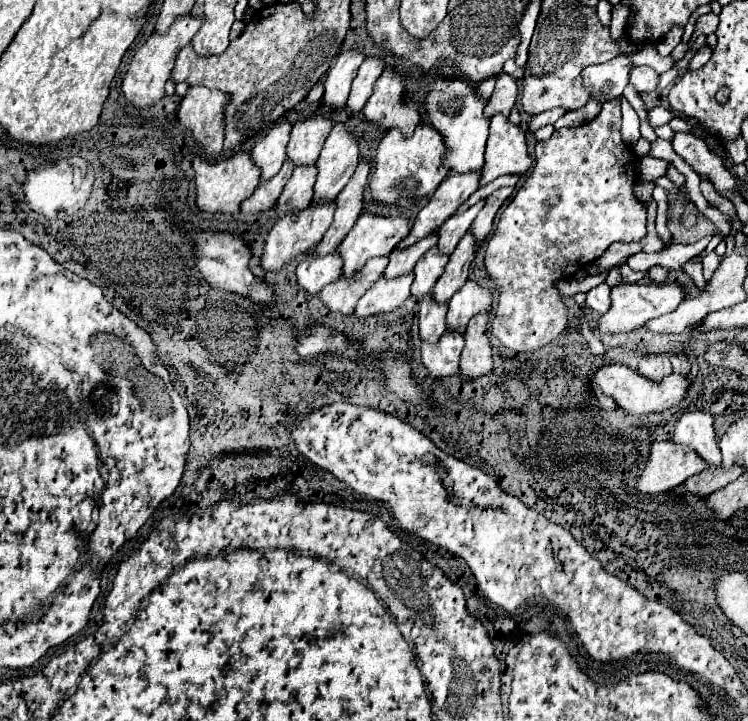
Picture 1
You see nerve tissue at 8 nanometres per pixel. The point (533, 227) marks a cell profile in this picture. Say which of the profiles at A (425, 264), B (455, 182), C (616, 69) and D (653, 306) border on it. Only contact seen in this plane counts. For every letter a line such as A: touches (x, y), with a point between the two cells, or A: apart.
A: apart
B: apart
C: touches (611, 99)
D: apart

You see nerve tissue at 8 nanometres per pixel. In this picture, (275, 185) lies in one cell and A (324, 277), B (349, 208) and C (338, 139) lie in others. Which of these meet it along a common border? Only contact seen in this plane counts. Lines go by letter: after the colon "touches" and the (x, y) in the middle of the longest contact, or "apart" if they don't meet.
A: apart
B: apart
C: apart

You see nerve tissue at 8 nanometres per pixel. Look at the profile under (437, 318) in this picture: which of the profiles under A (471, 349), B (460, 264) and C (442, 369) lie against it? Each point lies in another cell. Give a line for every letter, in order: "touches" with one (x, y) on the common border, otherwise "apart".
A: apart
B: touches (435, 299)
C: touches (437, 340)

